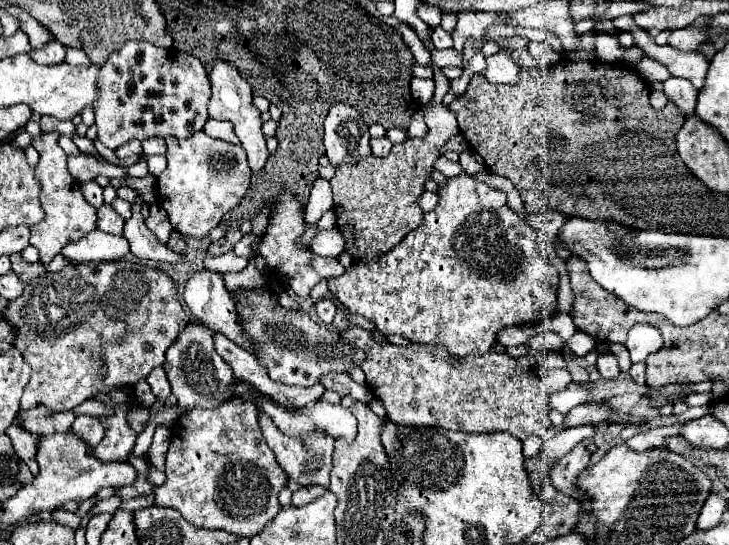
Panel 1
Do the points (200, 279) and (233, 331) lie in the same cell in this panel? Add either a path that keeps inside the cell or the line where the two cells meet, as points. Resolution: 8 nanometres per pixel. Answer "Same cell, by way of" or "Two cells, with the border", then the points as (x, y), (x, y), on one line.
Same cell, by way of (200, 314)

